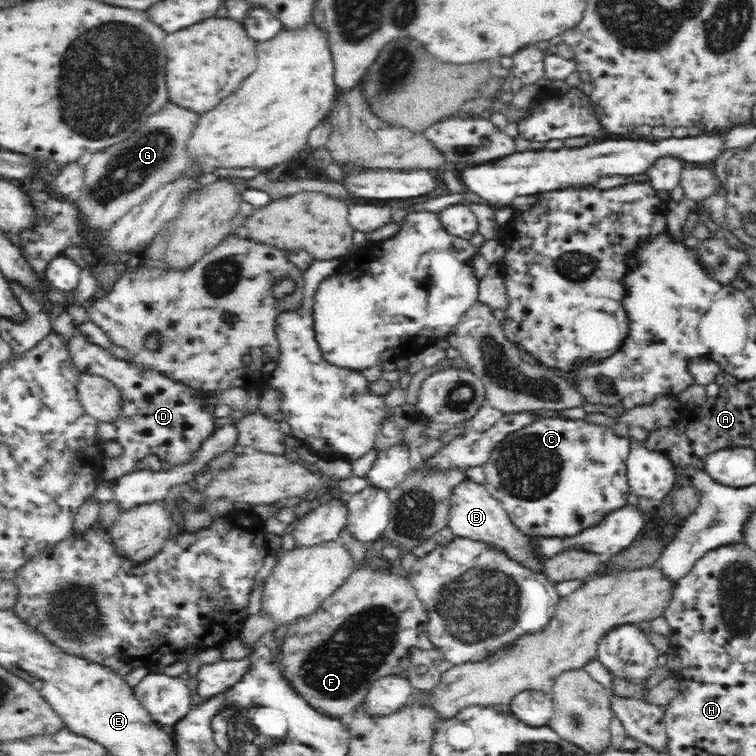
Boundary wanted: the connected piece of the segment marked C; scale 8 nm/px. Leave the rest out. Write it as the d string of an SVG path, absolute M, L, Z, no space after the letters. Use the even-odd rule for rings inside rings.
M541 416L528 423L524 428L515 430L506 435L490 453L489 459L482 465L482 470L485 474L484 484L491 496L500 501L503 509L507 512L513 525L516 526L522 534L528 537L536 535L573 535L579 533L584 527L595 525L599 523L607 514L612 511L620 510L628 505L628 496L630 488L628 487L627 478L625 475L626 459L630 452L629 439L618 436L614 433L611 426L606 424L598 425L586 421L586 419L570 419L565 417L560 418L543 418Z

